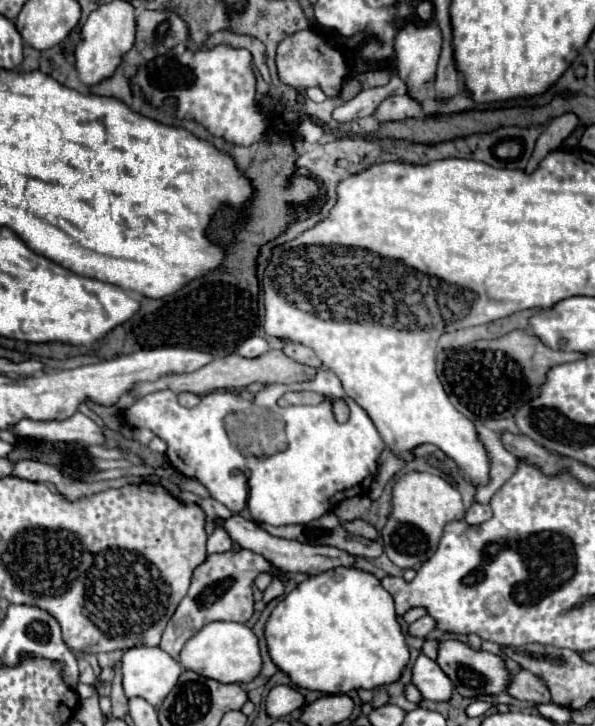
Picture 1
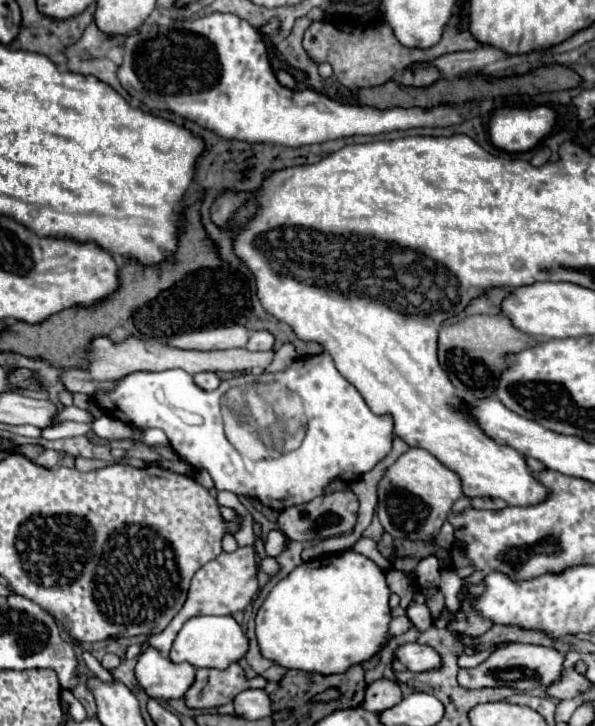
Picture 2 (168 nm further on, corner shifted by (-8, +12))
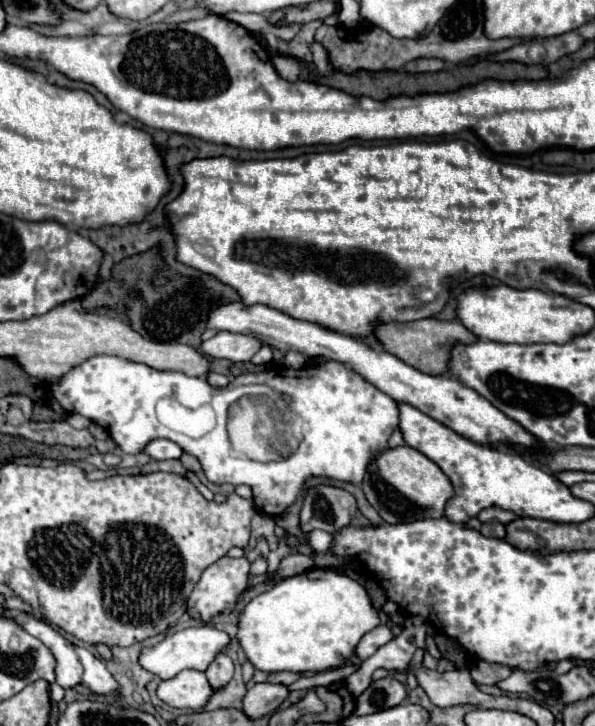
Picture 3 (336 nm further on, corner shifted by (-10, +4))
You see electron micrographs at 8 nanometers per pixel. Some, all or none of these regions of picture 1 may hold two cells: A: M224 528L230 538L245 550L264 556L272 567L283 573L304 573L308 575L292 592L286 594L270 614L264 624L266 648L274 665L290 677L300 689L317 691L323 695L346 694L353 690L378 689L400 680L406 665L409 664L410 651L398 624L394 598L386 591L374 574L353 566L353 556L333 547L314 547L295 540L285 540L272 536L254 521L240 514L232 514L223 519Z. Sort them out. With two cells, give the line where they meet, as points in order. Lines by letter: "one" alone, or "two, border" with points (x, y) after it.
A: two, border (353, 566), (343, 564), (308, 575)

